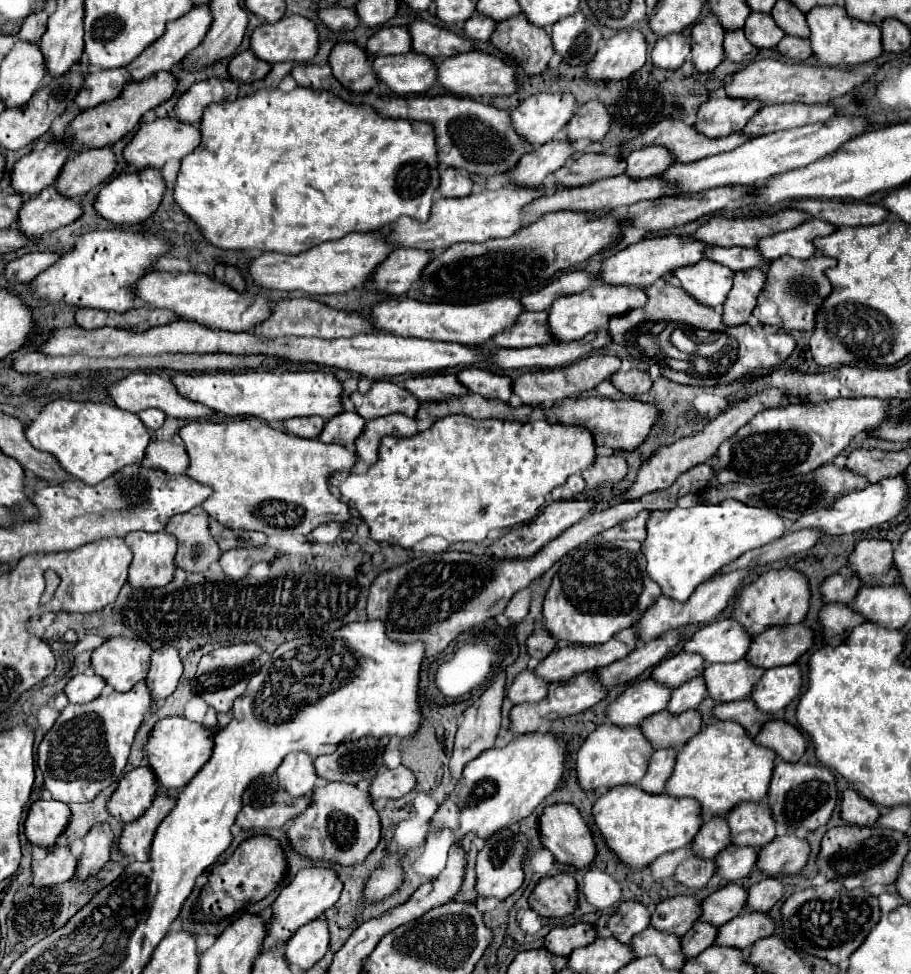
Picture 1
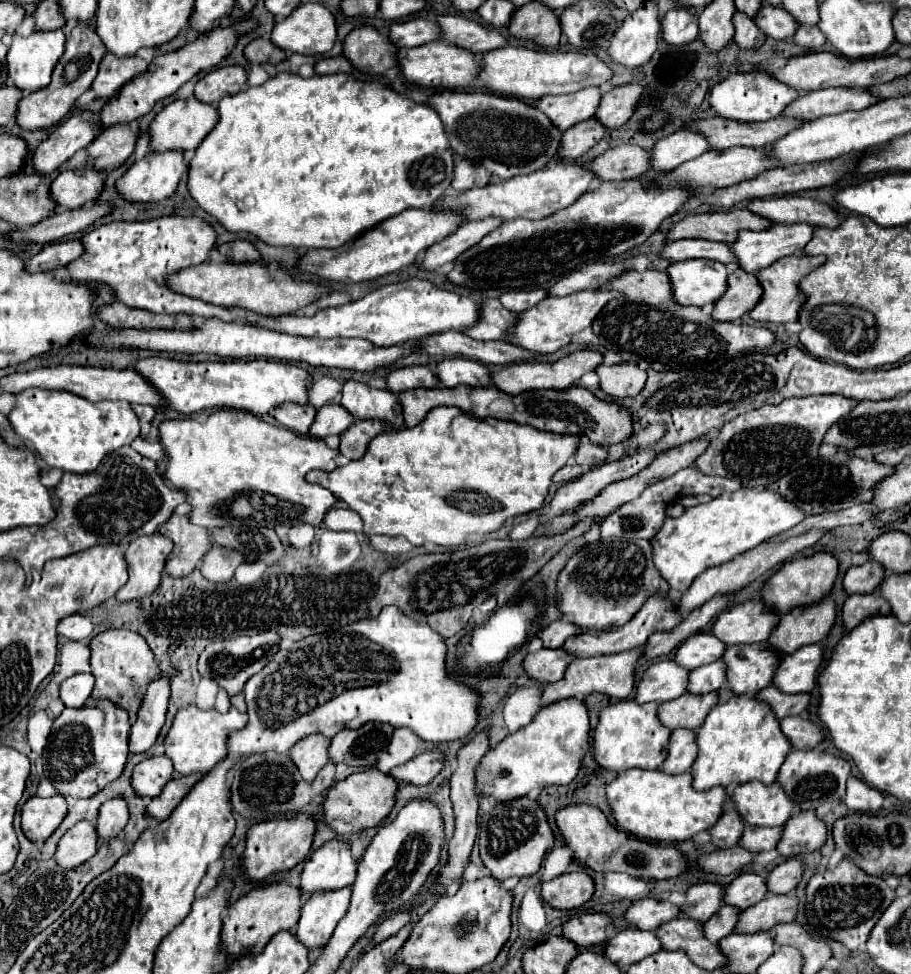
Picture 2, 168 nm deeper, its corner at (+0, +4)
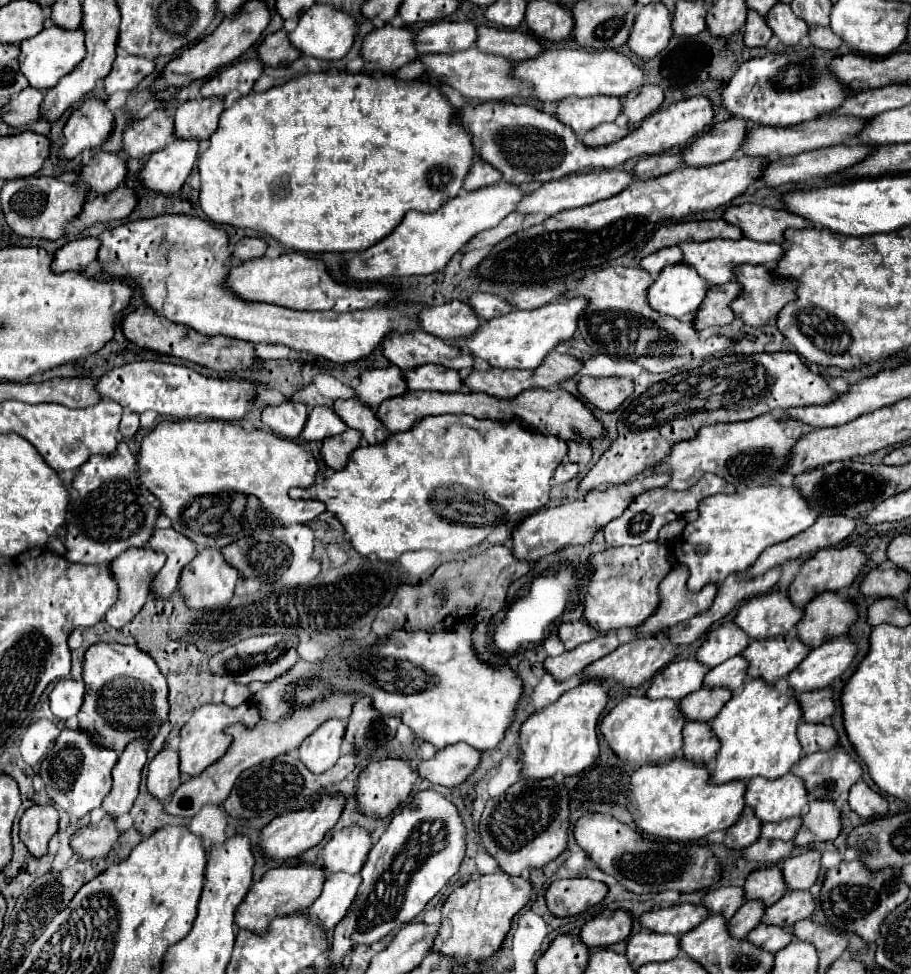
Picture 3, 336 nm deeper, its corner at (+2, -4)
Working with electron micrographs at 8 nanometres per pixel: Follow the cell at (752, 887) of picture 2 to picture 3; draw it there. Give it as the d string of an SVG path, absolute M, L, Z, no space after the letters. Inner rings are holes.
M771 865L771 867L765 867L765 869L753 871L747 877L743 891L745 891L745 901L755 899L755 901L763 901L765 907L773 905L777 899L781 899L783 891L785 891L781 867Z

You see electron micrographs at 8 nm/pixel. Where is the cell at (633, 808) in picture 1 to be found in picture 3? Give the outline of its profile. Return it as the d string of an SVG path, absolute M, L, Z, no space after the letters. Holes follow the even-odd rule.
M675 757L665 765L647 765L631 775L629 801L633 805L633 823L647 835L669 841L697 841L711 831L727 829L743 811L745 783L731 781L725 785L709 785L705 767L697 767L683 757Z

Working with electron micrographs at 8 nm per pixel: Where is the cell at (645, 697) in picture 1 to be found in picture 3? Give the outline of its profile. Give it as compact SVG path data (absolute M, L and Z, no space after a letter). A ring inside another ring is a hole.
M695 659L673 661L653 677L651 687L647 689L647 697L649 699L667 697L673 701L681 701L689 693L701 689L707 669L709 667L701 665Z

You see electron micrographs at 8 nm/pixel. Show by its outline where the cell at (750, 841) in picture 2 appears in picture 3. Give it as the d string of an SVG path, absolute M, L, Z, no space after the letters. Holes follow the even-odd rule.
M801 817L795 819L785 819L781 823L765 823L761 829L759 839L781 839L781 841L791 841L801 827Z

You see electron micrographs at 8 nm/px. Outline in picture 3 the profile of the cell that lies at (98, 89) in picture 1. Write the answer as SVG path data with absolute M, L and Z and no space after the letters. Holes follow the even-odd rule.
M119 53L113 61L111 73L103 79L105 93L113 95L117 91L133 91L153 69L155 63L147 57L133 57Z

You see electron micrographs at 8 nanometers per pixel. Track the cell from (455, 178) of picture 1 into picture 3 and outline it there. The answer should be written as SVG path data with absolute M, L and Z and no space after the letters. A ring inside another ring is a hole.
M475 161L463 181L463 191L477 191L501 181L501 173L485 161Z

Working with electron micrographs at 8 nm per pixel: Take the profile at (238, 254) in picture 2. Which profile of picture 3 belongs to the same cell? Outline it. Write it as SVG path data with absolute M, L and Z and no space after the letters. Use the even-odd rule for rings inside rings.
M245 237L245 239L241 239L241 241L235 245L233 259L237 259L237 261L257 259L257 257L263 257L263 255L265 255L265 249L267 249L267 243L265 243L263 239Z

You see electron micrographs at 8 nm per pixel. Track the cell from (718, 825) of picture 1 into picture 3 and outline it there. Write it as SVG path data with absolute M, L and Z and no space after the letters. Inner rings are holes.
M745 807L739 821L725 831L723 843L729 849L741 851L741 849L749 847L753 841L757 841L759 829L761 829L761 821L753 815L753 811L749 807Z

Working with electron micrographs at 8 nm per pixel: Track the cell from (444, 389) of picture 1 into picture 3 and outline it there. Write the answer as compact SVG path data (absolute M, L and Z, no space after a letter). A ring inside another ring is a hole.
M395 365L387 369L371 369L361 375L361 383L355 389L355 395L365 401L369 407L377 409L383 401L391 397L399 397L407 391L407 381L403 377L403 371Z

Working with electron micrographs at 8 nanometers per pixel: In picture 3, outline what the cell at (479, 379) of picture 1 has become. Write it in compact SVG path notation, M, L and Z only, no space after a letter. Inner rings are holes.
M421 365L409 373L405 373L407 387L411 391L441 391L441 393L455 393L461 391L463 379L459 371L447 369L441 365Z

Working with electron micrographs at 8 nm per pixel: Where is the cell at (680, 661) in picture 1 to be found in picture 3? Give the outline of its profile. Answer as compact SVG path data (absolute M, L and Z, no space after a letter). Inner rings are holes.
M727 619L723 625L711 629L707 641L697 649L695 659L707 667L715 667L739 655L747 647L747 643L747 635L735 625L731 625L731 619Z

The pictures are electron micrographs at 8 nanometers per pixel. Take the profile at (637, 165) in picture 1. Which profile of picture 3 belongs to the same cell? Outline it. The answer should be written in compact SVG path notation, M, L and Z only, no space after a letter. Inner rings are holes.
M727 119L723 123L715 123L707 133L695 137L691 145L681 151L685 167L699 165L717 165L733 157L733 153L743 143L747 133L747 121L743 119Z

